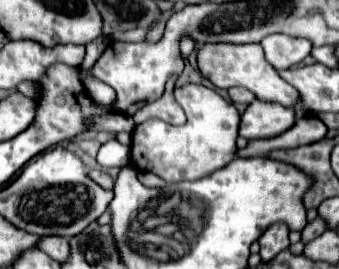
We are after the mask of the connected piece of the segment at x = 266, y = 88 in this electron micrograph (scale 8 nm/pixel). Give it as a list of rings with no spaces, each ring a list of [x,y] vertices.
[[[205,44],[197,50],[197,68],[199,72],[221,90],[229,90],[233,86],[249,88],[259,100],[279,102],[283,106],[295,106],[297,102],[297,90],[289,86],[279,72],[265,62],[265,54],[261,50],[261,44]]]

